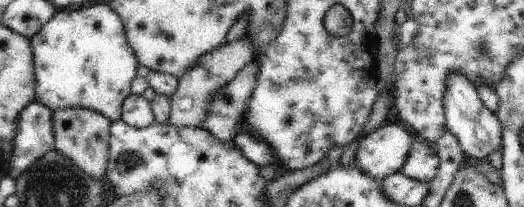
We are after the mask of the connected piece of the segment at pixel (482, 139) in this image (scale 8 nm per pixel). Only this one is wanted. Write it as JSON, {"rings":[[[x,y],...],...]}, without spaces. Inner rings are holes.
{"rings":[[[462,74],[449,76],[448,87],[444,97],[447,130],[456,136],[467,160],[488,159],[491,153],[501,148],[503,141],[501,121],[494,112],[484,106],[482,99],[478,96],[476,86],[468,77]]]}

